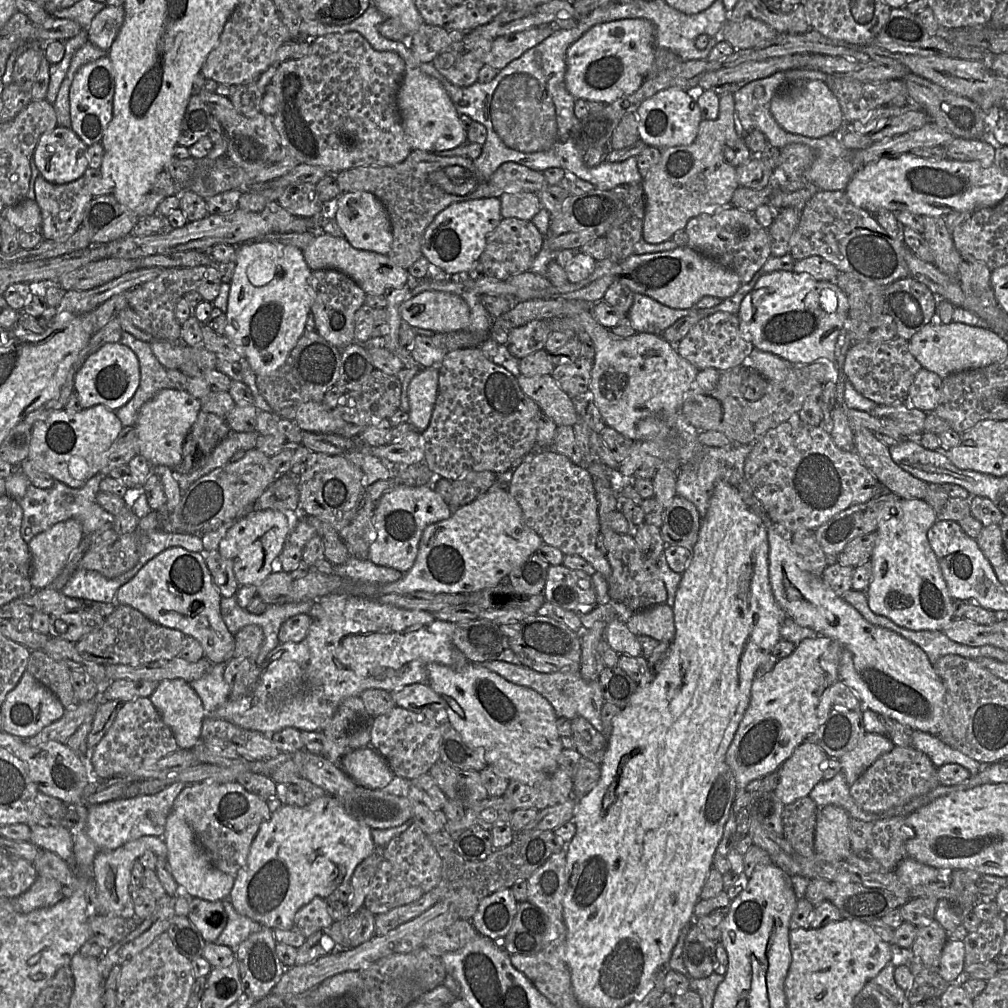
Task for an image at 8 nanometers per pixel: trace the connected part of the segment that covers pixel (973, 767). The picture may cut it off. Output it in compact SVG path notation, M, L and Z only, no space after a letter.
M914 730L912 746L928 755L937 768L947 763L957 763L967 768L971 776L978 774L982 769L982 763L927 732Z

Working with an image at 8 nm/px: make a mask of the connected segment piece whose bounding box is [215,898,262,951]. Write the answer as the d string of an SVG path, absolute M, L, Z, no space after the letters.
M229 898L224 899L222 902L228 915L228 922L215 942L229 946L235 951L241 942L246 940L251 934L260 931L262 925L238 913Z

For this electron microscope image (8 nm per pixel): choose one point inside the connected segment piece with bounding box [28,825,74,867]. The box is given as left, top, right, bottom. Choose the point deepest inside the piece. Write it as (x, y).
(57, 839)

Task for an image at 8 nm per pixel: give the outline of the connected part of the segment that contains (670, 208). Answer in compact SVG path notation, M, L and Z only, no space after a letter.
M723 93L719 97L717 119L702 118L693 143L662 149L660 161L644 178L645 217L642 235L647 243L667 241L675 232L685 229L691 218L731 206L733 193L739 184L736 168L725 159L725 149L729 148L728 141L735 141L743 135L743 131L737 123L733 94Z

